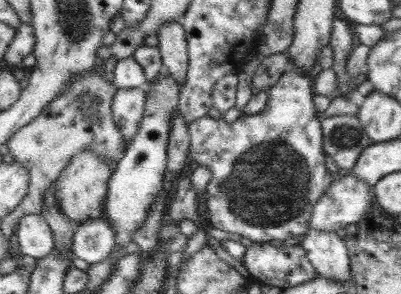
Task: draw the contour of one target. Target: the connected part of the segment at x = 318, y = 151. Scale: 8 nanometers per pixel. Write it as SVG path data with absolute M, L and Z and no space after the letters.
M291 61L291 71L283 72L277 83L270 87L267 91L268 100L265 109L259 114L252 115L251 117L239 116L232 123L228 123L223 117L213 119L209 116L201 116L199 119L193 120L187 124L187 131L189 133L190 146L188 157L190 160L195 161L199 167L205 167L211 172L211 178L206 188L207 198L207 214L209 215L208 221L213 227L219 230L237 234L251 240L255 244L260 243L278 243L280 244L287 238L297 238L308 233L310 227L310 218L312 217L312 210L317 204L317 201L322 196L325 196L327 190L333 183L333 179L325 165L325 156L323 154L323 128L320 119L317 115L317 109L314 105L314 88L311 87L311 80L307 79L307 75L303 75Z

